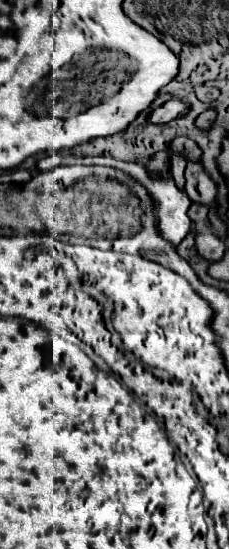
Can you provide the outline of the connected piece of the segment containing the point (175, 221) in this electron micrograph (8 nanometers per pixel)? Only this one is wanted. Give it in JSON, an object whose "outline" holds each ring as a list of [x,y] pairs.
{"outline":[[[49,155],[49,157],[41,159],[41,161],[39,161],[39,171],[51,171],[51,169],[55,169],[55,167],[59,167],[59,165],[75,165],[75,163],[79,163],[79,165],[105,165],[105,167],[115,167],[115,169],[121,169],[121,171],[129,173],[131,177],[135,177],[135,181],[141,183],[141,185],[149,191],[151,199],[155,201],[157,233],[159,233],[167,243],[177,245],[177,243],[189,233],[191,221],[189,221],[189,217],[187,217],[187,209],[189,209],[191,201],[189,201],[189,197],[187,197],[183,191],[179,191],[179,189],[175,187],[173,177],[171,177],[169,173],[163,173],[161,179],[151,179],[149,173],[145,171],[145,167],[143,167],[141,163],[117,161],[117,159],[111,159],[111,157],[61,157],[61,155]]]}

